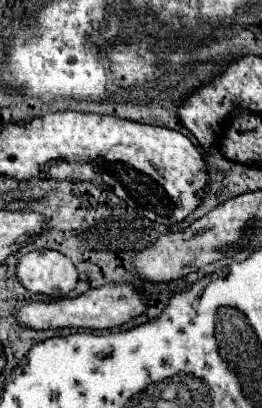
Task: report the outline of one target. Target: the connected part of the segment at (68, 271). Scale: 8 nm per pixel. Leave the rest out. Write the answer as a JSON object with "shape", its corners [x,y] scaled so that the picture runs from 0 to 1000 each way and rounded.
{"shape":[[[130,613],[76,632],[69,686],[137,721],[252,725],[290,706],[298,662],[275,637],[206,613]]]}

